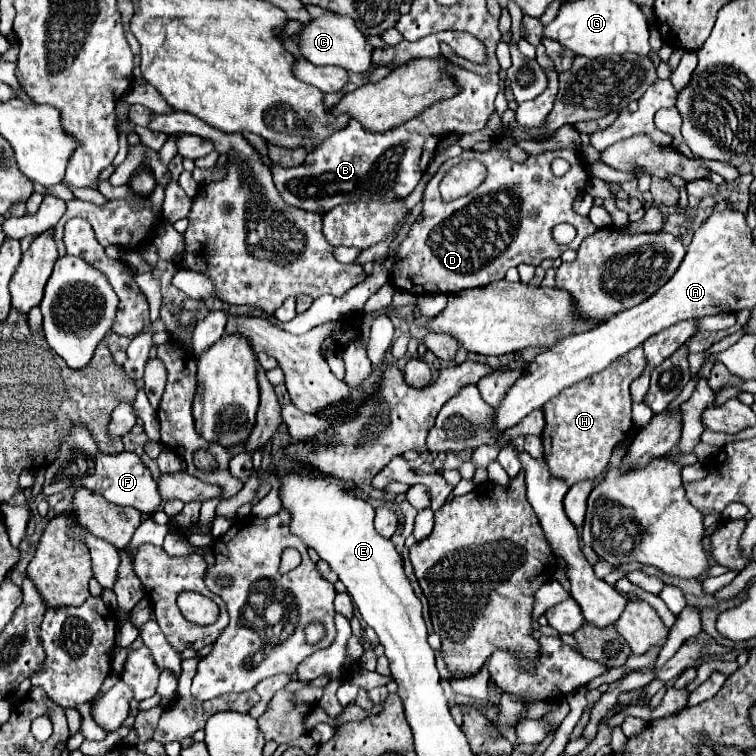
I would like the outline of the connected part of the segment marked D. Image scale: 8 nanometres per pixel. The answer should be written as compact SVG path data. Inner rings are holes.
M469 150L469 160L471 158L487 166L487 178L479 188L475 188L475 192L453 202L441 200L439 182L451 166L463 162L461 156L447 160L427 184L423 194L423 214L411 226L391 270L391 282L397 290L411 294L455 294L469 288L483 288L491 282L503 280L509 268L517 268L519 264L539 266L545 258L559 258L567 248L577 250L583 238L597 230L589 218L583 218L573 210L573 200L585 192L589 180L587 168L577 152L543 152L539 156L529 156L523 164L511 162L499 150ZM555 158L567 160L571 164L569 172L555 176L551 172L551 162ZM561 222L577 228L577 236L569 244L557 244L553 240L553 228Z

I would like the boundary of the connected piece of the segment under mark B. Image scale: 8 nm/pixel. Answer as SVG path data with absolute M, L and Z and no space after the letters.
M449 64L447 72L461 86L461 92L427 108L421 116L383 134L369 134L357 120L351 120L347 130L337 132L331 136L331 140L325 140L323 146L307 154L303 166L287 170L279 168L279 164L273 164L273 180L283 200L291 206L325 214L337 204L351 200L393 200L395 196L409 196L427 170L437 150L437 142L445 134L477 132L485 128L487 120L495 112L493 100L499 94L497 74L479 76L455 64Z

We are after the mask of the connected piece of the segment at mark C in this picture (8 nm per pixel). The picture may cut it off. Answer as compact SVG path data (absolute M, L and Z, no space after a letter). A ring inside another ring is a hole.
M329 14L303 26L303 32L299 34L299 46L305 58L317 66L339 66L357 74L367 74L373 68L373 46L367 42L365 34L355 26L355 22L347 16Z

